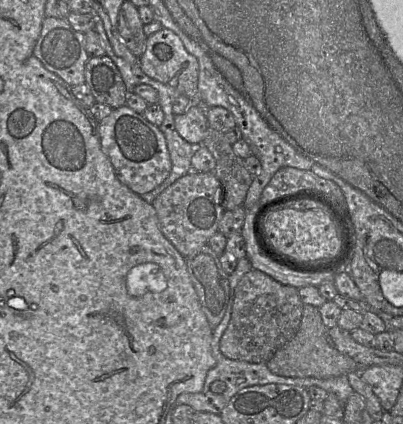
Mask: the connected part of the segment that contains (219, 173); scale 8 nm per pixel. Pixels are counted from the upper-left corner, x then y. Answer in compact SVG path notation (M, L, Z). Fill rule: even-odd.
M208 127L201 144L215 159L214 175L222 186L222 206L225 210L242 207L253 176L244 166L226 139L224 133Z

